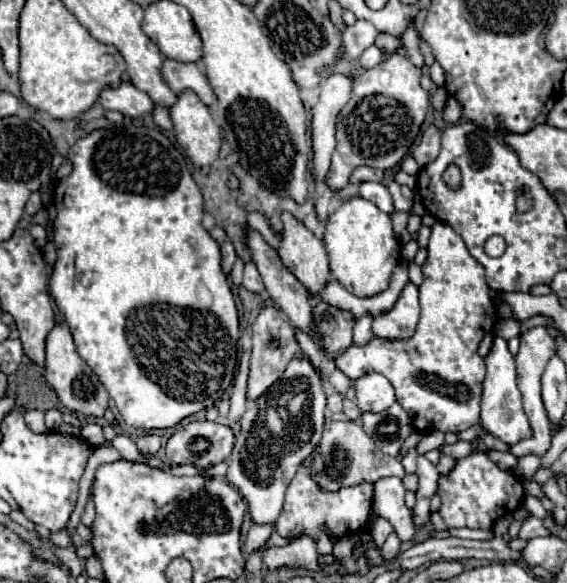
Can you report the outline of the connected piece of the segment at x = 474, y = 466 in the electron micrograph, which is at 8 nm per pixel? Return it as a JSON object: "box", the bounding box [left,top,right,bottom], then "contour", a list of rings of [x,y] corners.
{"box":[437,453,523,529],"contour":[[[471,453],[455,461],[455,467],[439,477],[437,495],[441,497],[439,513],[447,527],[491,529],[493,523],[513,513],[523,501],[523,483],[509,471],[499,469],[485,453]]]}

